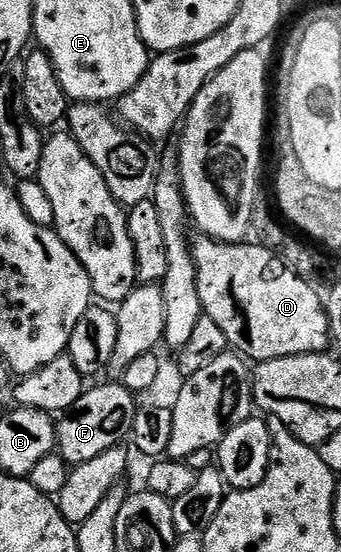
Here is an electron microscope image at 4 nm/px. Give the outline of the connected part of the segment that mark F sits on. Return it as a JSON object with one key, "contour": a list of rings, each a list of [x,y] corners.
{"contour":[[[107,383],[97,388],[89,387],[78,398],[78,402],[74,402],[74,406],[70,406],[56,420],[58,455],[70,466],[90,462],[90,458],[98,458],[98,454],[106,454],[106,450],[121,447],[132,435],[137,397],[123,383]]]}

